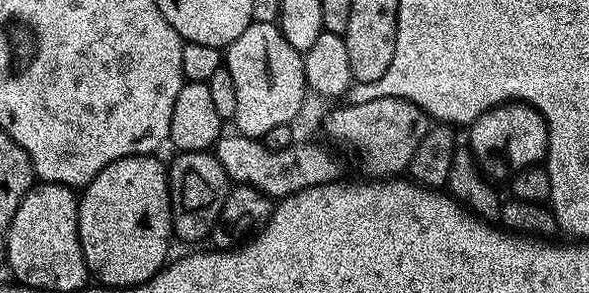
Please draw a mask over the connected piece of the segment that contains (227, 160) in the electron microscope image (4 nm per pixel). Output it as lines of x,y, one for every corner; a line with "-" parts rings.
232,133
232,138
220,137
213,147
215,159
225,168
228,179
241,186
257,188
272,200
282,200
305,188
321,186
340,177
339,166
319,146
292,145
289,150
268,150
262,141

